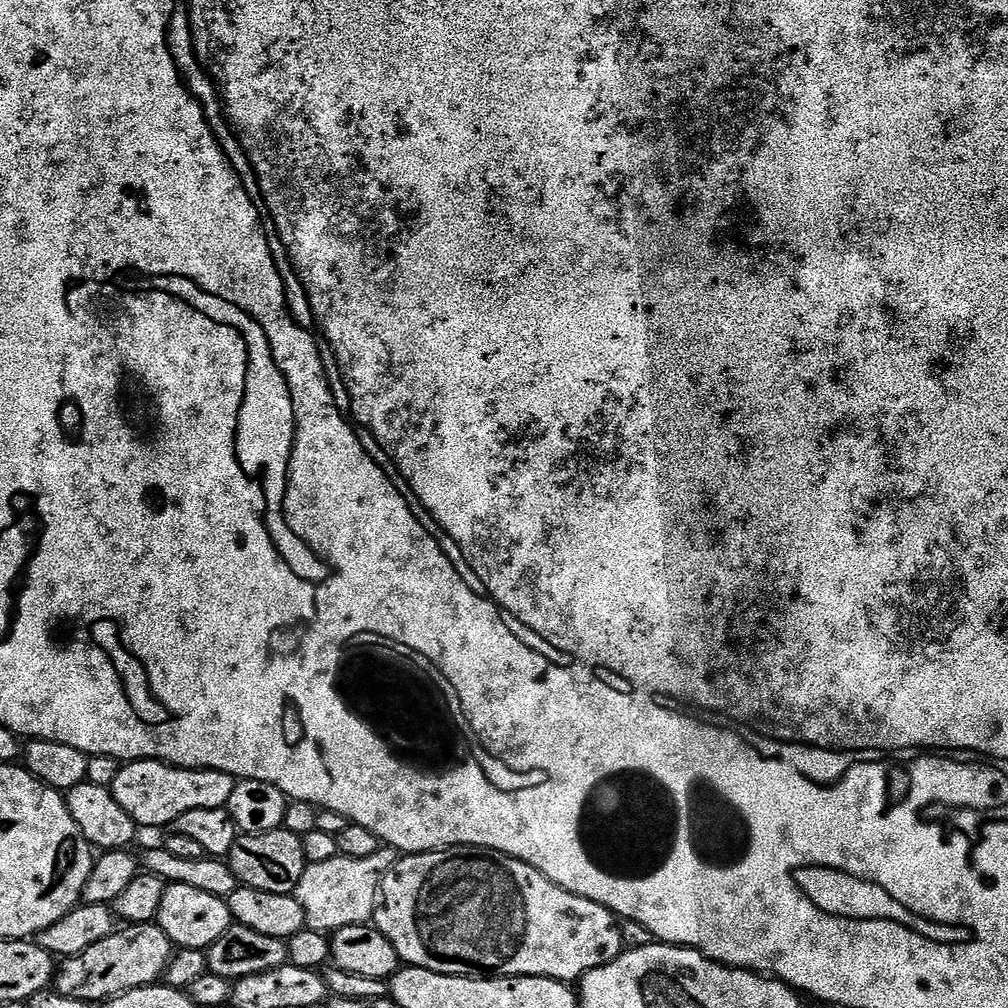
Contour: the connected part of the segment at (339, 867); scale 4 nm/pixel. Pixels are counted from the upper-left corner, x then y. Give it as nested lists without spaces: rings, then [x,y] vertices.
[[[382,846],[370,858],[335,856],[330,862],[309,864],[295,890],[296,901],[306,914],[306,925],[325,934],[335,934],[340,928],[369,923],[375,917],[384,875],[395,866],[398,853],[395,848]]]

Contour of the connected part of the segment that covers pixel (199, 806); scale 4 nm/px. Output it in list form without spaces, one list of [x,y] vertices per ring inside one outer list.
[[[134,760],[121,766],[118,778],[114,778],[111,789],[118,806],[122,806],[122,810],[126,810],[126,814],[130,814],[130,818],[134,818],[134,822],[141,829],[167,829],[178,818],[182,818],[186,810],[214,810],[225,807],[230,794],[234,794],[236,782],[237,777],[209,768],[177,768],[165,764],[163,760]]]

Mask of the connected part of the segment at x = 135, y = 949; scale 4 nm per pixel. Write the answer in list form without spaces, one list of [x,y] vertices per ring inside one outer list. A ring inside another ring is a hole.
[[[153,922],[150,924],[130,924],[111,932],[102,942],[94,942],[82,950],[82,954],[61,959],[54,977],[54,990],[66,998],[82,998],[89,1002],[103,1002],[111,1000],[113,996],[129,992],[135,988],[144,988],[147,984],[155,984],[163,977],[168,965],[172,962],[174,945],[172,939],[162,930],[160,925]]]

